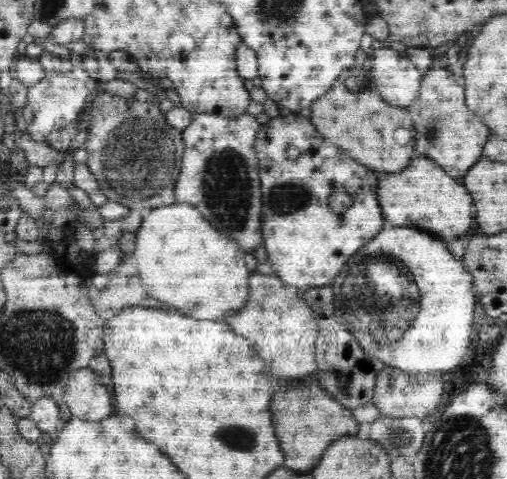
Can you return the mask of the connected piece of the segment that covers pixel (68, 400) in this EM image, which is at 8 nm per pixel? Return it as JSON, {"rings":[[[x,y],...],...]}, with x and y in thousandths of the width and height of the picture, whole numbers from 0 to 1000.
{"rings":[[[179,768],[140,779],[126,837],[142,871],[168,879],[199,879],[223,862],[219,820],[199,804],[195,783]]]}

